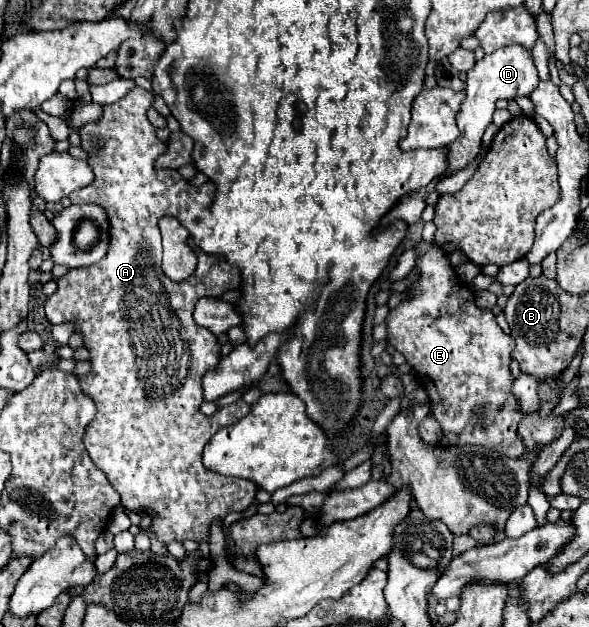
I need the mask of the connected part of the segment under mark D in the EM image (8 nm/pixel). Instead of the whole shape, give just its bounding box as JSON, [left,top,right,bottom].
[442,46,540,176]

